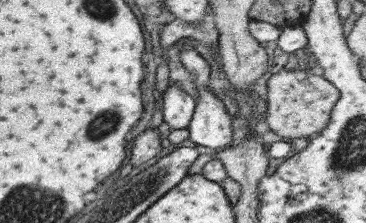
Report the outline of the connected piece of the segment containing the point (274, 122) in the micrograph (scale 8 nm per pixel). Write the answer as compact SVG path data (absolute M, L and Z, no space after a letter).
M273 67L267 75L265 99L267 109L263 123L265 129L289 141L293 138L307 138L318 134L328 124L339 92L333 84L324 80L319 72L308 69L285 71Z

